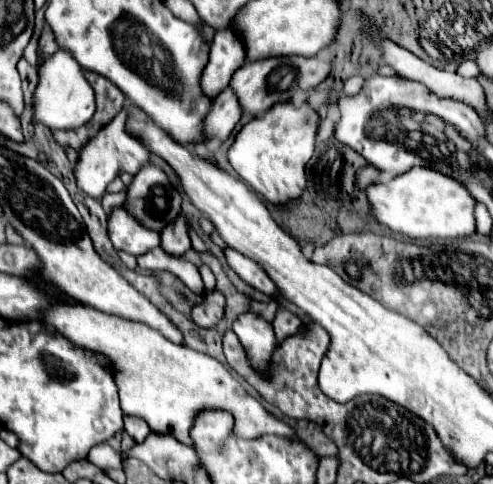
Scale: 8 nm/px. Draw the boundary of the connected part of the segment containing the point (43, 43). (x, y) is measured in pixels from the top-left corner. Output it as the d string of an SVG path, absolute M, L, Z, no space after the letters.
M44 27L42 39L40 39L40 51L42 51L44 57L48 57L50 53L54 53L54 49L58 49L58 45L54 41L54 35L50 33L50 27Z

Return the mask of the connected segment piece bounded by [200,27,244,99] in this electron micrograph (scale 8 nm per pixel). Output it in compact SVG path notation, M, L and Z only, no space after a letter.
M224 27L216 31L216 37L210 45L210 59L202 71L200 87L208 99L214 99L222 89L228 87L228 81L234 69L244 65L242 41L234 37L234 29Z

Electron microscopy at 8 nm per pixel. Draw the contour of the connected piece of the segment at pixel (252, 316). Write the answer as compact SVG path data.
M242 313L236 321L232 331L238 335L242 347L252 357L252 365L256 369L266 369L270 361L270 353L276 347L272 323L256 313Z

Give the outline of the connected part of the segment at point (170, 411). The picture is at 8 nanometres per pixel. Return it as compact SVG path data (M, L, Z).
M82 303L56 305L54 309L46 311L42 321L46 321L46 325L54 327L76 345L96 353L106 353L106 357L110 357L114 363L122 411L126 415L142 417L156 433L170 433L178 441L192 445L188 431L194 413L198 413L198 409L212 407L234 413L234 431L238 431L242 437L258 437L262 433L296 437L296 433L286 423L278 421L252 395L248 395L222 363L210 355L172 343L144 323L102 313Z

